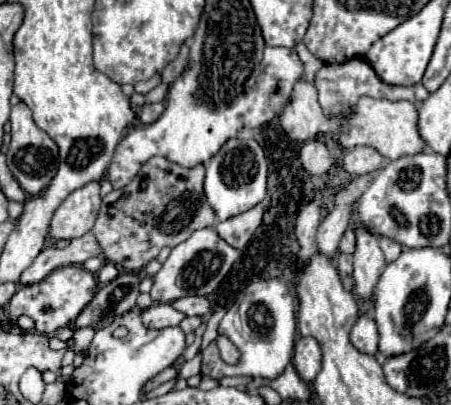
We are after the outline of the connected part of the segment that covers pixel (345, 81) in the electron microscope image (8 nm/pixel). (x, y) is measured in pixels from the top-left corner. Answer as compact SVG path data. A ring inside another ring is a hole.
M353 57L353 59L341 61L341 63L325 61L323 67L317 71L315 87L317 87L317 93L319 93L319 105L321 105L321 109L327 117L335 117L335 115L349 117L361 97L389 97L389 101L407 99L411 103L421 103L429 97L429 91L423 85L401 87L401 85L383 83L365 57Z

